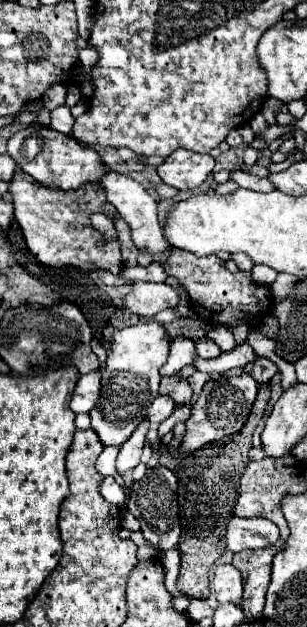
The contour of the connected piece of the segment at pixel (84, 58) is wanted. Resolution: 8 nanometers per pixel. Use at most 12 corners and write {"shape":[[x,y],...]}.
{"shape":[[88,45],[80,51],[80,63],[90,81],[90,67],[96,63],[98,53]]}

